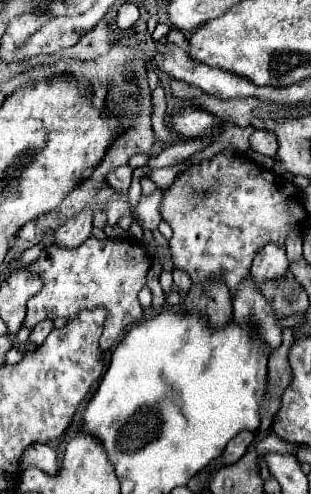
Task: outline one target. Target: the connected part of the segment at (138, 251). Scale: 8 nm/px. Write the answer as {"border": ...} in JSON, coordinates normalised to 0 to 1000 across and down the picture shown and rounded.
{"border":[[[289,478],[251,502],[225,502],[225,506],[186,494],[148,498],[129,522],[90,538],[96,555],[109,551],[109,559],[135,567],[135,587],[109,595],[84,615],[90,628],[84,628],[77,660],[109,664],[122,652],[148,644],[219,648],[264,623],[341,619],[354,636],[334,656],[322,704],[347,709],[392,684],[405,664],[444,656],[450,644],[463,640],[463,628],[444,611],[444,591],[469,575],[482,538],[489,538],[489,522],[450,502],[450,490],[424,482],[315,486]]]}

